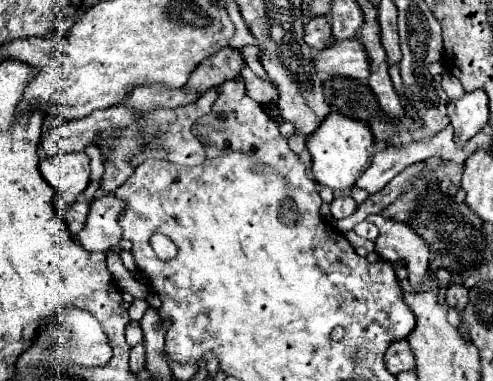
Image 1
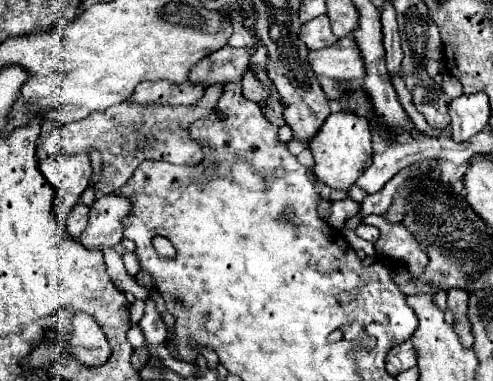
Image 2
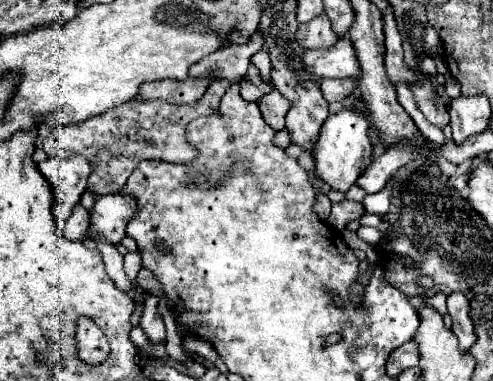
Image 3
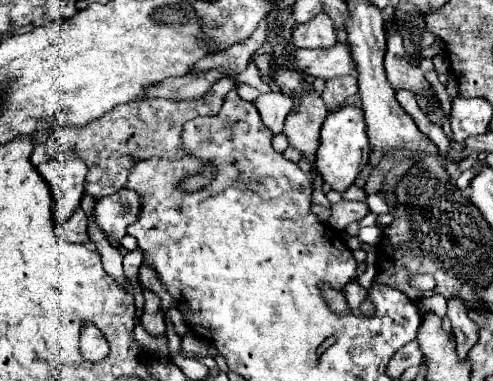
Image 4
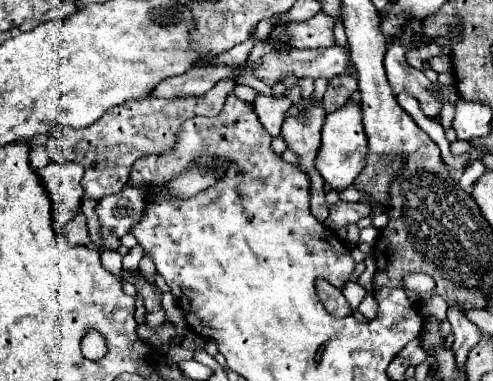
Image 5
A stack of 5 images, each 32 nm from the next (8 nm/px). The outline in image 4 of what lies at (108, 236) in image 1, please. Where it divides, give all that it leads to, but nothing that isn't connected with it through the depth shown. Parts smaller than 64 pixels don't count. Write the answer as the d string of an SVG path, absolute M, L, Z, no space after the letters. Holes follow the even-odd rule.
M124 188L124 196L122 192L116 192L112 196L100 198L94 208L100 230L116 240L122 240L126 236L126 228L138 220L138 214L140 196L130 188Z

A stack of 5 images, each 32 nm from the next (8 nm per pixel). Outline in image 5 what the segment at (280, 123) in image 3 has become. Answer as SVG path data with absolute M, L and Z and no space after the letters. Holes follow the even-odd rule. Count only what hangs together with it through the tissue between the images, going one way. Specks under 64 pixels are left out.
M258 94L254 100L254 112L260 120L260 124L268 130L270 136L278 136L282 128L282 116L290 108L290 100L280 96L280 98L270 98L266 94Z

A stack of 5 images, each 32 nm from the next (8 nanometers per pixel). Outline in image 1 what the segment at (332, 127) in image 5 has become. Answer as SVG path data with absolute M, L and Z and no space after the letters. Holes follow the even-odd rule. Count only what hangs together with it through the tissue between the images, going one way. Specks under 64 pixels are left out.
M330 112L320 128L306 140L306 148L314 160L312 174L316 182L332 190L344 190L354 186L356 178L366 170L370 158L374 156L374 136L364 120L354 120L340 112Z

